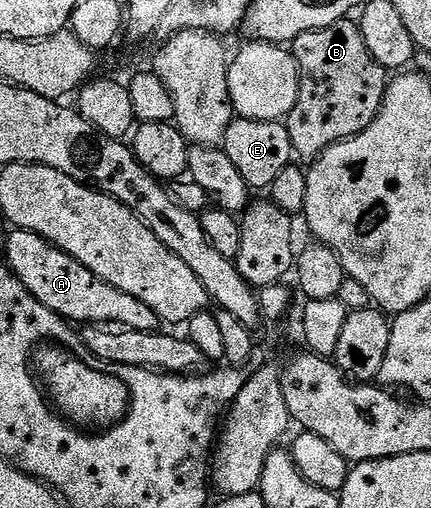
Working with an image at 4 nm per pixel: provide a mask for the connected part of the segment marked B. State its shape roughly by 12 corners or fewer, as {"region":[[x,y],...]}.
{"region":[[360,24],[290,44],[292,154],[315,161],[370,126],[390,75]]}

